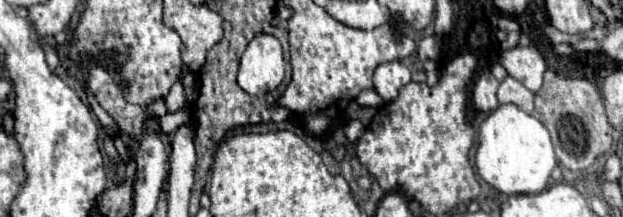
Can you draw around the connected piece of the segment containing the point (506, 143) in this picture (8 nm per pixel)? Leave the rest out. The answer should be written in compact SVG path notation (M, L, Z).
M507 102L493 110L479 126L479 146L475 152L477 174L503 194L537 194L547 188L553 166L557 160L553 158L553 144L547 128L523 112L515 104Z

